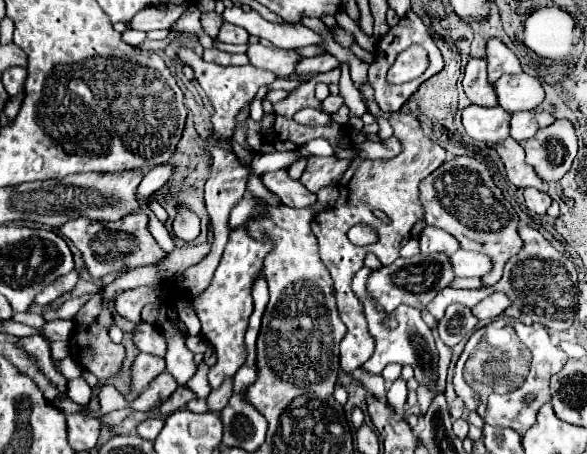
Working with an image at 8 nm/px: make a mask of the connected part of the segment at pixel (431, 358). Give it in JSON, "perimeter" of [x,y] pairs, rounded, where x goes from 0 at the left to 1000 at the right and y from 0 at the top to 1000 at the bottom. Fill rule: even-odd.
{"perimeter":[[[615,590],[605,608],[601,608],[601,621],[598,621],[598,634],[601,643],[608,648],[608,656],[615,661],[618,678],[622,678],[622,700],[629,709],[629,727],[639,744],[639,780],[618,802],[622,815],[635,819],[635,824],[646,824],[659,802],[666,797],[676,797],[683,806],[700,806],[707,815],[707,837],[717,846],[717,850],[727,850],[734,859],[744,855],[744,793],[748,793],[748,780],[744,780],[744,767],[741,767],[741,749],[738,749],[738,736],[734,736],[734,722],[721,709],[717,700],[717,687],[710,678],[700,678],[700,674],[690,674],[690,692],[687,692],[687,705],[680,709],[676,727],[663,731],[659,722],[652,722],[646,709],[649,700],[656,696],[652,678],[646,670],[639,670],[639,661],[625,648],[622,639],[622,617],[625,617],[625,604],[629,595],[625,590]],[[697,705],[697,709],[690,709]]]}

